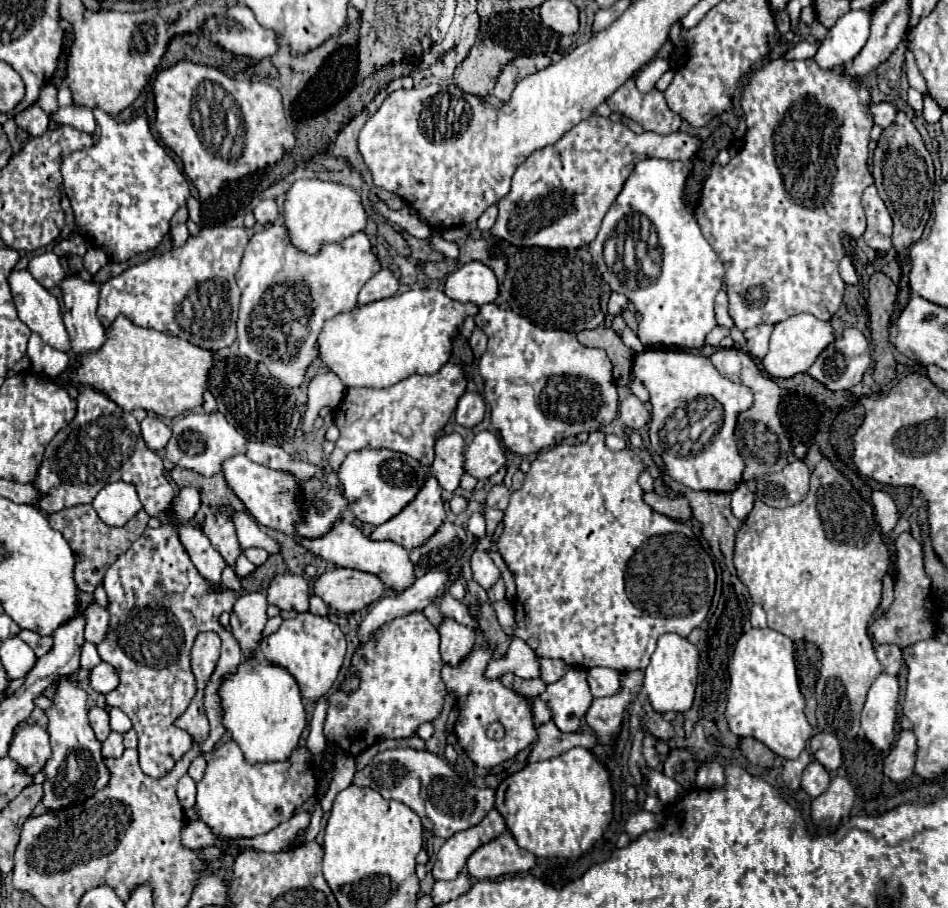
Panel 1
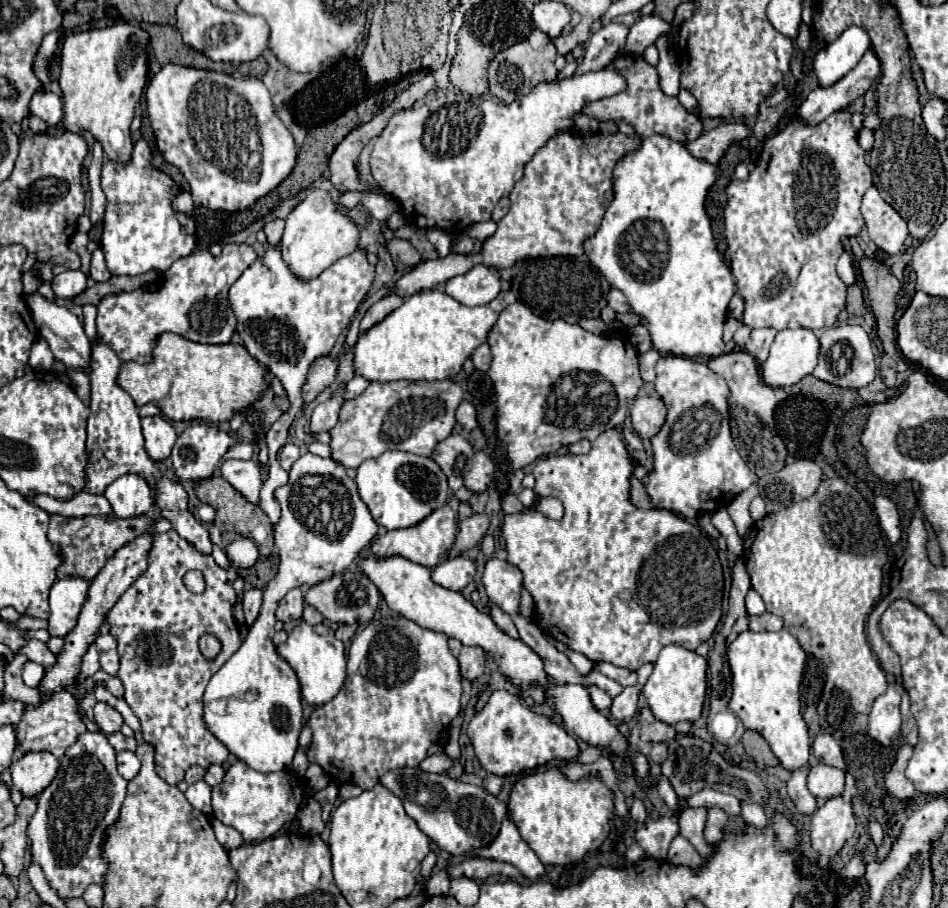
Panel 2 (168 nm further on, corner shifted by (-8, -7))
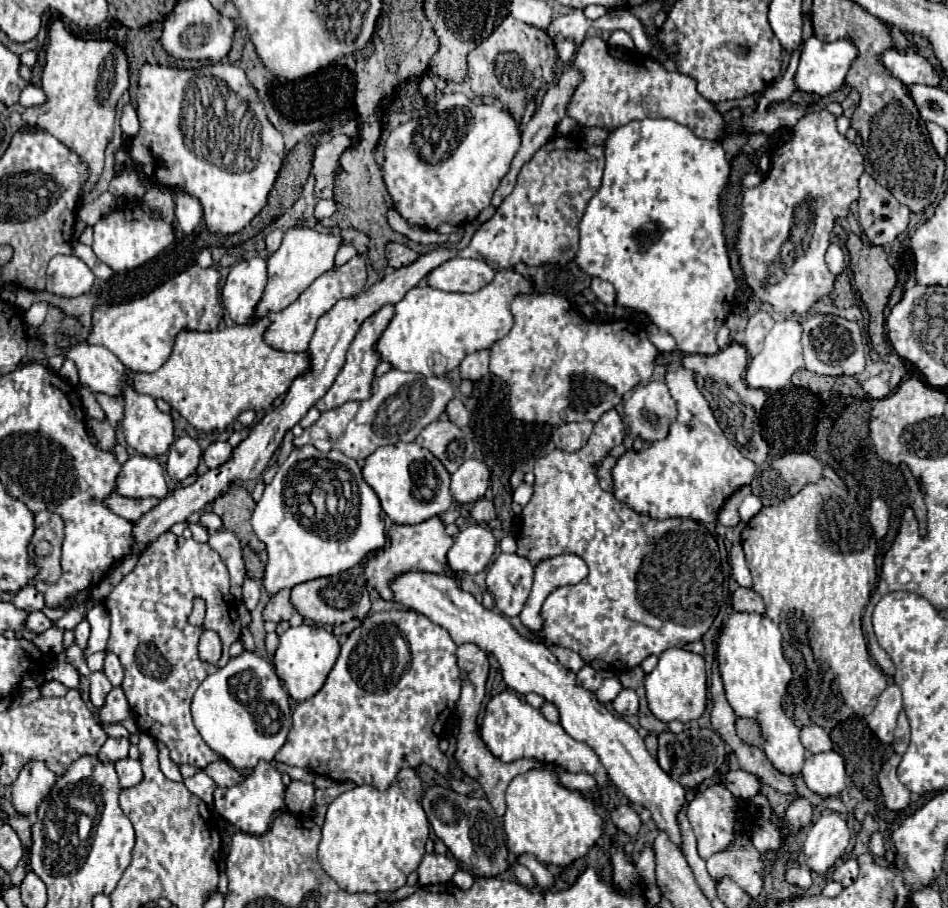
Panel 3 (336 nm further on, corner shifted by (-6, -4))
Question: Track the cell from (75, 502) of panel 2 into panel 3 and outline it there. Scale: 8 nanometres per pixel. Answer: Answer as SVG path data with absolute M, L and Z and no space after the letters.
M110 494L106 498L106 508L110 508L114 514L118 514L130 522L136 522L142 514L146 514L156 504L158 504L158 498L136 500L136 498L122 498L118 494Z

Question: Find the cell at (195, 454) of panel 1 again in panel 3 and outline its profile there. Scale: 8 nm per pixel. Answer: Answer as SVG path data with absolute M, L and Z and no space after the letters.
M180 436L178 440L172 442L168 450L168 462L166 462L166 472L174 482L182 482L194 470L198 468L202 458L202 450L196 440L190 436Z

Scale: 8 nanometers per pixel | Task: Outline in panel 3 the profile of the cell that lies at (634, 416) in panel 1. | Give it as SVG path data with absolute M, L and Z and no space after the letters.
M664 382L638 384L624 402L624 422L628 430L646 440L662 440L676 418L676 402Z

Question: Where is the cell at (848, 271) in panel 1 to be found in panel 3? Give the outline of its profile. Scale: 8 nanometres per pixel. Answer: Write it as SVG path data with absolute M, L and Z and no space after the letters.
M830 244L828 252L826 252L826 264L828 264L828 270L838 276L844 272L844 252L838 244Z

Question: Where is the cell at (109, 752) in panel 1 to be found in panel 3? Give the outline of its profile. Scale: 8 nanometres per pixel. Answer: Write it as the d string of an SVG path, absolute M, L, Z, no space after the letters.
M122 758L122 760L116 762L116 772L118 772L118 778L120 778L120 786L122 788L132 788L132 786L140 784L140 780L142 780L140 760Z

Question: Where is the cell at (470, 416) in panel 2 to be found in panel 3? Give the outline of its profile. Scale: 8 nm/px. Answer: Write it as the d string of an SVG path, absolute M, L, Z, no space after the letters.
M454 398L454 400L448 402L448 406L446 406L446 414L448 414L450 422L456 424L458 428L468 426L468 422L470 422L470 412L466 410L466 406L464 406L458 398Z

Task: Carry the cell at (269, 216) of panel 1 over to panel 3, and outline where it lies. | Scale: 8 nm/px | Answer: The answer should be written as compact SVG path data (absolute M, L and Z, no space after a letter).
M270 230L268 236L266 236L266 250L270 254L276 252L278 246L280 246L280 242L282 242L282 230Z

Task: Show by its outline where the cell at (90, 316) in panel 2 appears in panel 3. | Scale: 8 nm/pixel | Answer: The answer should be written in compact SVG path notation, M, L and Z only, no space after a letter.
M126 378L124 386L124 422L122 434L126 444L142 456L160 456L174 442L172 416L158 410L152 396L138 394L130 380Z

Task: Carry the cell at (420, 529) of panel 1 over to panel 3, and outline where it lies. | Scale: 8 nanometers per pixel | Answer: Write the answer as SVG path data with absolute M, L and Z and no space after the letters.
M432 516L420 524L414 526L398 526L392 524L386 532L388 536L388 544L370 554L366 564L364 564L364 576L366 580L378 590L378 594L384 600L392 600L392 590L390 590L390 582L394 580L394 576L408 572L408 570L422 570L422 572L436 572L442 574L448 570L446 566L446 554L452 546L452 538L444 532L444 522L438 516Z

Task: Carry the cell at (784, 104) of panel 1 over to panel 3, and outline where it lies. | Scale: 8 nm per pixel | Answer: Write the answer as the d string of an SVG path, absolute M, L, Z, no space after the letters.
M820 110L816 114L806 114L790 130L788 140L774 150L770 164L768 174L758 186L742 190L742 220L736 250L746 284L762 304L770 304L776 314L806 318L814 312L814 304L834 288L836 276L830 274L824 256L830 246L834 222L846 218L850 214L850 204L858 200L858 178L864 172L864 158L858 148L838 132L836 116L828 110Z

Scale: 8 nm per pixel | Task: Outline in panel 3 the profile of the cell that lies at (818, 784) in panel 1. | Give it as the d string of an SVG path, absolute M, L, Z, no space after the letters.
M834 750L812 754L804 762L802 776L804 776L806 786L812 792L820 794L822 798L836 796L844 790L844 782L846 782L844 760Z

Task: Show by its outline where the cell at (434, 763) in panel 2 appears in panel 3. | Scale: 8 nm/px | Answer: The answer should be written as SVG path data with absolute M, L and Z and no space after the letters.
M402 768L402 772L396 776L394 784L386 788L384 792L372 788L372 786L356 786L354 790L348 790L340 794L326 812L324 828L322 828L322 840L318 846L318 860L322 868L332 876L338 886L346 892L394 892L406 884L406 878L410 872L414 872L424 856L426 838L430 832L426 814L418 802L422 790L422 782L416 768Z

